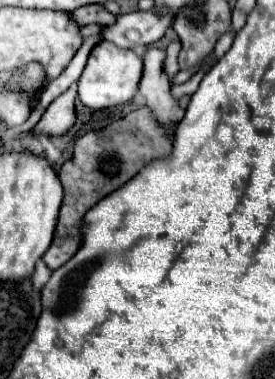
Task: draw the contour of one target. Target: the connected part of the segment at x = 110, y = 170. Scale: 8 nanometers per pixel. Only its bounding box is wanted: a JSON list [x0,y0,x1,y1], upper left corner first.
[42,107,172,269]

